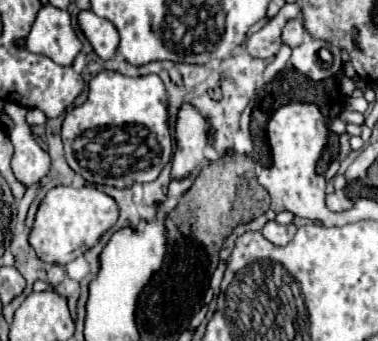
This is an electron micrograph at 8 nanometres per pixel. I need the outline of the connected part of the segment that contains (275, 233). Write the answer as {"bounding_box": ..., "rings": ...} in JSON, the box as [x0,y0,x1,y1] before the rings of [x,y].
{"bounding_box":[261,222,297,246],"rings":[[[267,222],[265,228],[261,230],[261,234],[263,234],[271,244],[275,244],[275,246],[285,246],[285,244],[289,244],[291,238],[295,236],[295,232],[297,232],[297,228],[295,228],[293,224],[281,226],[281,224],[275,224],[275,222]]]}

